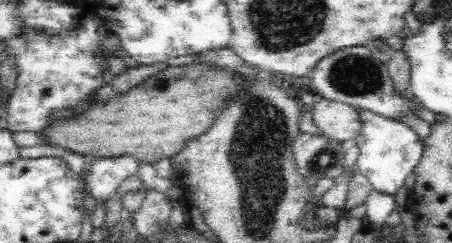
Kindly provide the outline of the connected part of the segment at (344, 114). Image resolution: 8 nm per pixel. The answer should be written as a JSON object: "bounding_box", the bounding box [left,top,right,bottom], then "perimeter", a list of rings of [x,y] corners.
{"bounding_box":[309,99,362,145],"perimeter":[[[321,99],[309,110],[319,135],[345,145],[355,142],[362,129],[362,119],[354,107],[342,102]]]}

